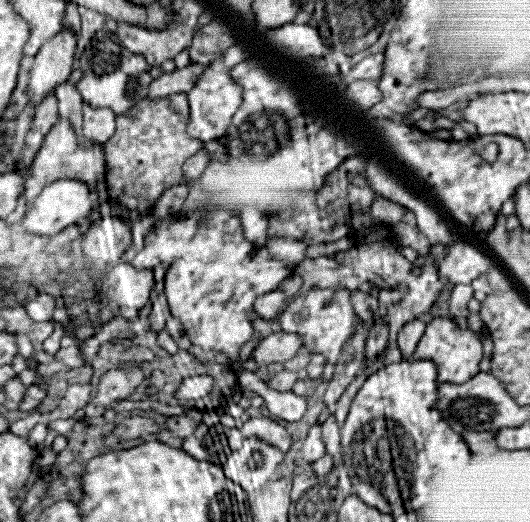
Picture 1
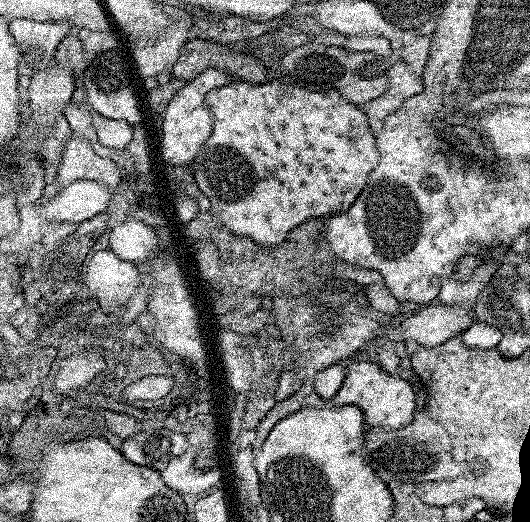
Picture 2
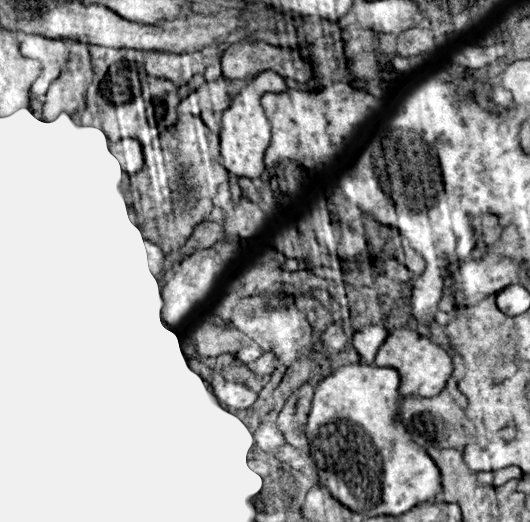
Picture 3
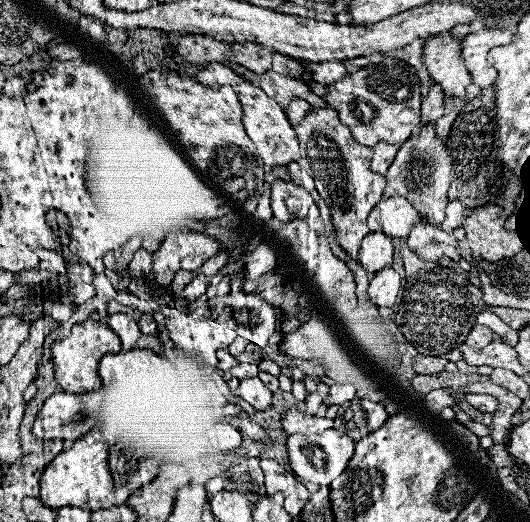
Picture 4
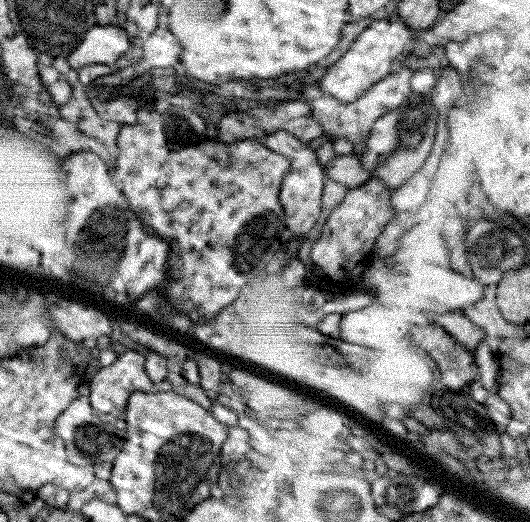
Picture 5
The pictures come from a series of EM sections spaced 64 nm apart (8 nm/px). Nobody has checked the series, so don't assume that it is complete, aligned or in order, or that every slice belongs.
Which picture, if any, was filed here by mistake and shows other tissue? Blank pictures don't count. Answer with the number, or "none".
none

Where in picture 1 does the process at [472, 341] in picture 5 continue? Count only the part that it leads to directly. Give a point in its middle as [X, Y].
[27, 245]

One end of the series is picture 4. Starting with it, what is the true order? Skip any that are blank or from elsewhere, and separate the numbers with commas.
4, 3, 1, 2, 5

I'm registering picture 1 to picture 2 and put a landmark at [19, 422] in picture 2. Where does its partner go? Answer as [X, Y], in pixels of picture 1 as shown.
[63, 440]

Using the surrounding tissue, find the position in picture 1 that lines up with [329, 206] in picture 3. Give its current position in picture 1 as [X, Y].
[354, 190]

